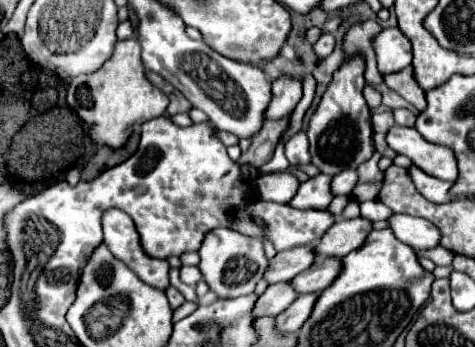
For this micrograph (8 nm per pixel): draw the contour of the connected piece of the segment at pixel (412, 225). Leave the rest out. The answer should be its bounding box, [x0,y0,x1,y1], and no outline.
[387,214,439,250]

